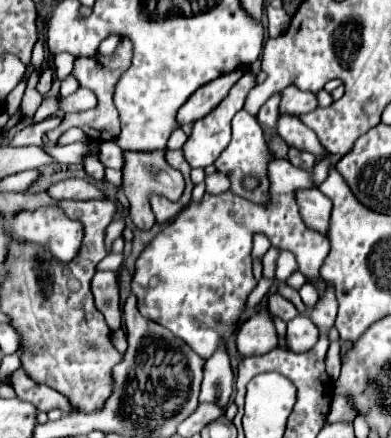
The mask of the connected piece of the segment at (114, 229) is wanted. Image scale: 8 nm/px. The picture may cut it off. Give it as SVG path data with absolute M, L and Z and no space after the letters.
M115 219L115 223L111 223L107 227L107 235L105 235L105 247L107 247L107 253L111 253L111 245L117 237L121 237L121 231L125 227L125 221L123 219Z

